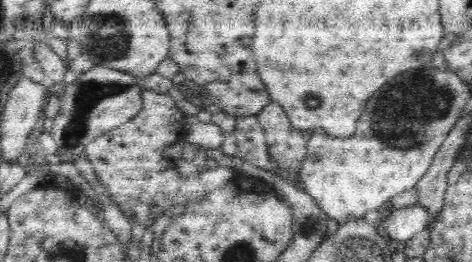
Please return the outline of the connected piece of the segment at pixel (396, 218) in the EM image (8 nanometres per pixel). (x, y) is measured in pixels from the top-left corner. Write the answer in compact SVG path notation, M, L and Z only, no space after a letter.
M411 205L393 209L391 214L382 221L382 233L391 240L401 244L407 243L417 233L428 227L430 213L421 205Z

